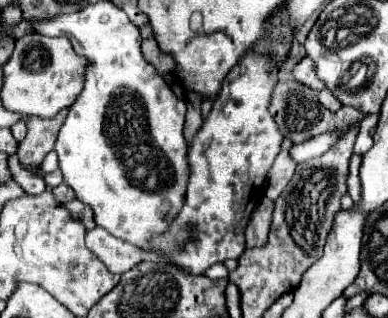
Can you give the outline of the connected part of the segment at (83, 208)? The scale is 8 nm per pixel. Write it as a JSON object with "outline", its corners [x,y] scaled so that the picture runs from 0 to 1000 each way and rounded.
{"outline":[[[186,629],[186,635],[170,635],[165,654],[191,679],[191,692],[211,698],[227,723],[237,723],[247,704],[242,704],[242,679],[237,679],[237,654],[222,648],[216,635],[206,629]]]}

